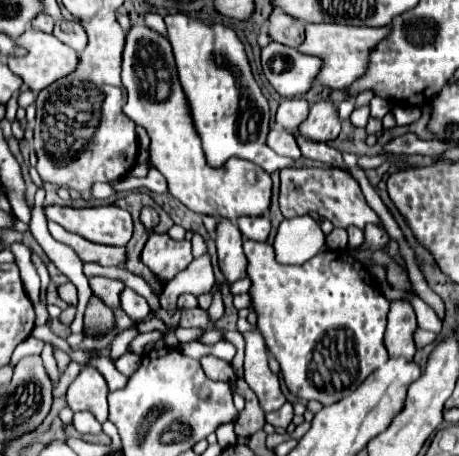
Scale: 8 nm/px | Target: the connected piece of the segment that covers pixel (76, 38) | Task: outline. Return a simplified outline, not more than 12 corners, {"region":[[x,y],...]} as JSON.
{"region":[[58,19],[54,37],[82,53],[84,27],[76,19]]}

